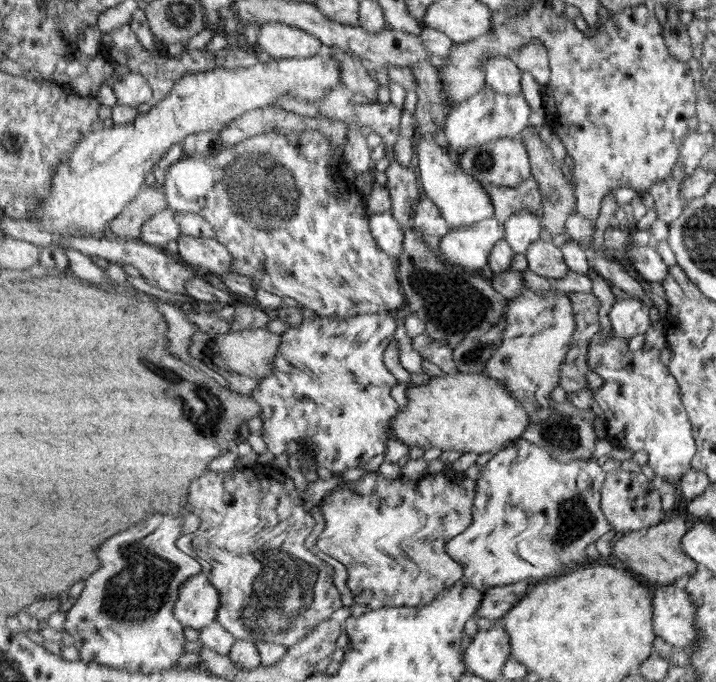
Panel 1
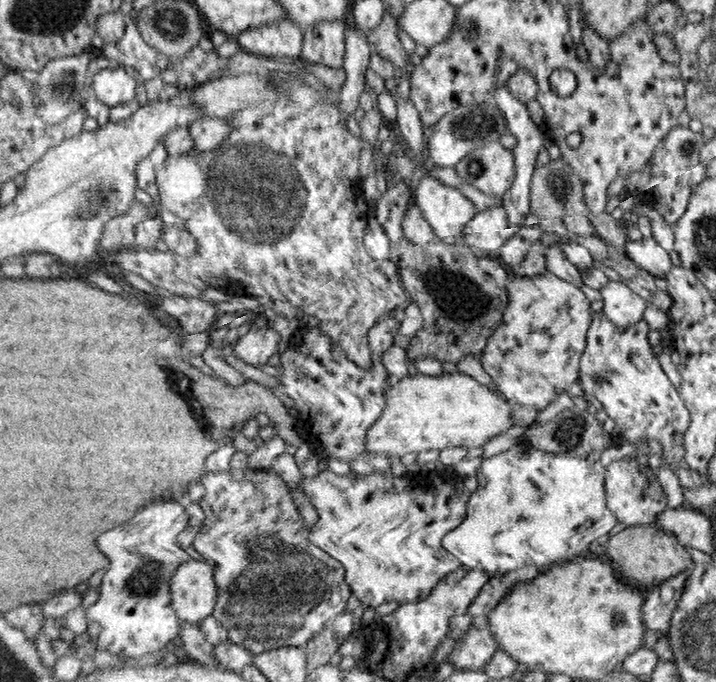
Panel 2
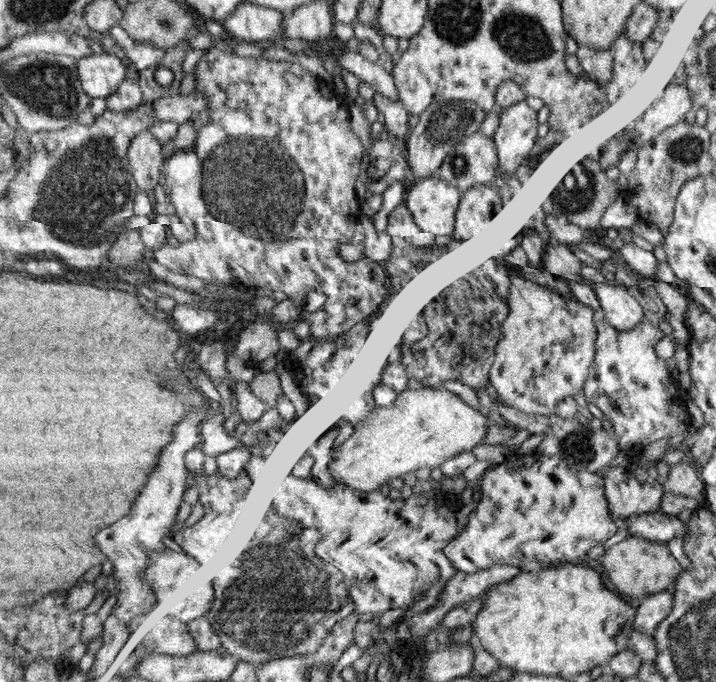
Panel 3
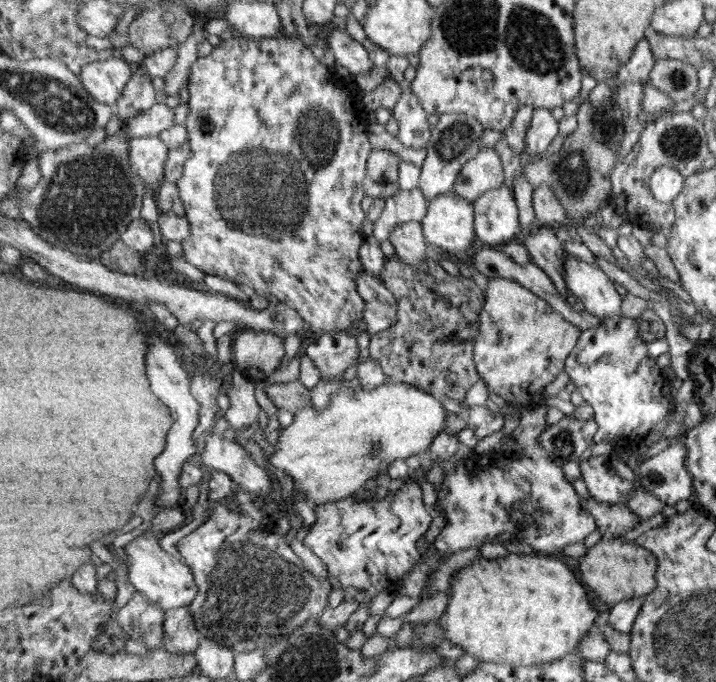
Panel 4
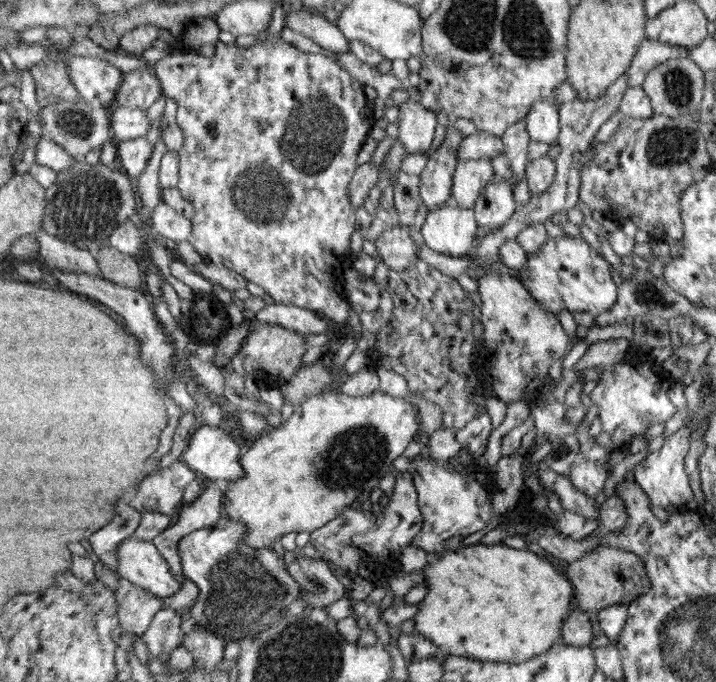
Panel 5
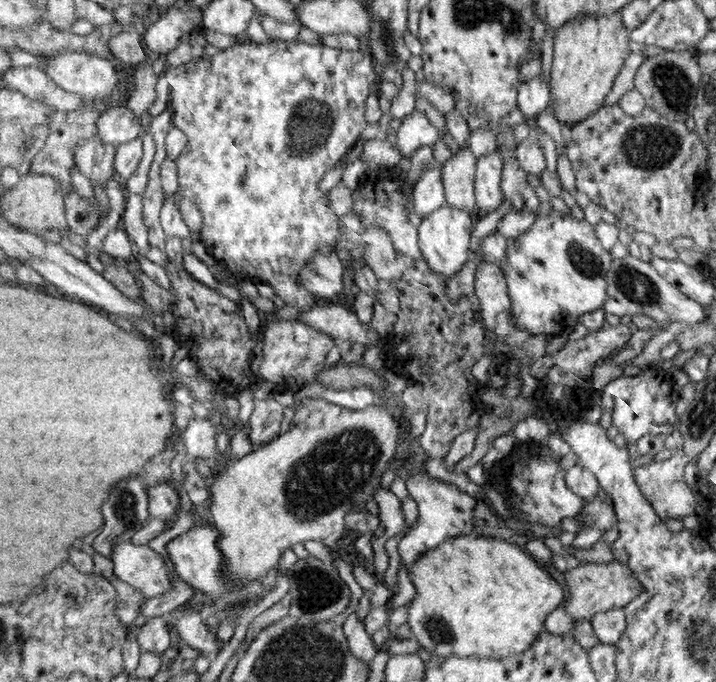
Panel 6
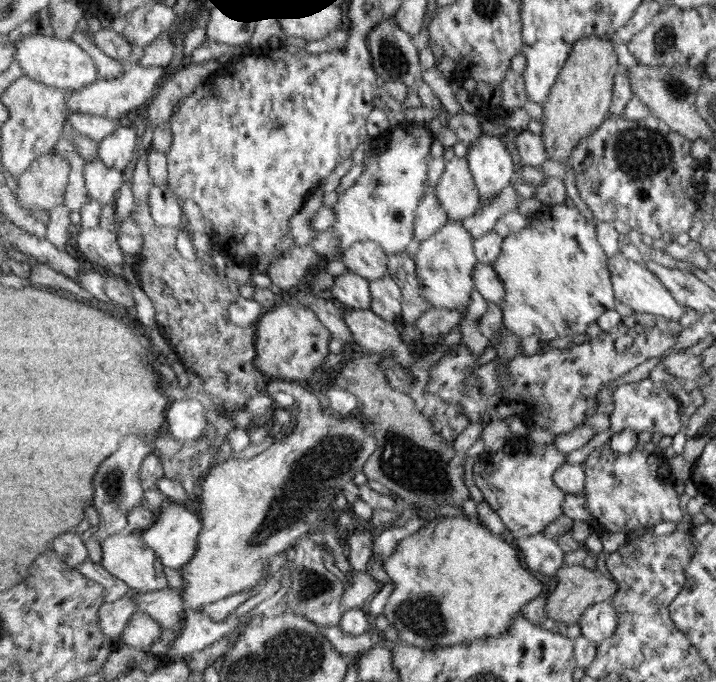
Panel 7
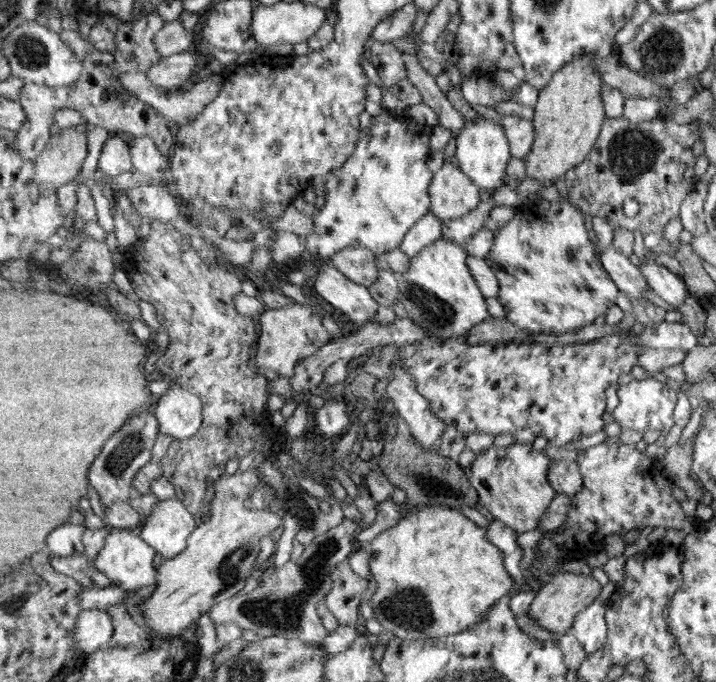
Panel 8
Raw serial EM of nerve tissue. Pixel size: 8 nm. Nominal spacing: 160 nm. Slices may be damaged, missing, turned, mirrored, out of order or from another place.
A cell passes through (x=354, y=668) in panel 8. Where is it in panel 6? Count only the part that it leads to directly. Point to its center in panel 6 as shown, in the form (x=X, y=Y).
(x=409, y=671)

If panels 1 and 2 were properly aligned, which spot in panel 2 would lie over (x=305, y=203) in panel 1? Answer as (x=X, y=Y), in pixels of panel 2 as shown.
(x=299, y=206)

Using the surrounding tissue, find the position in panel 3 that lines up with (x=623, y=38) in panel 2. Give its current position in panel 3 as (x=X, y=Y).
(x=614, y=27)

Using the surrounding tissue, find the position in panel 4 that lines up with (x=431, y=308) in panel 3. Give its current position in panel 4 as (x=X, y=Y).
(x=415, y=299)

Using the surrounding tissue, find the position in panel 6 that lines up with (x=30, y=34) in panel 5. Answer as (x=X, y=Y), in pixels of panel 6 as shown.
(x=35, y=38)

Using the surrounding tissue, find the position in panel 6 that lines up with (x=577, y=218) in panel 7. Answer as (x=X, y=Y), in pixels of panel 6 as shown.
(x=572, y=214)

